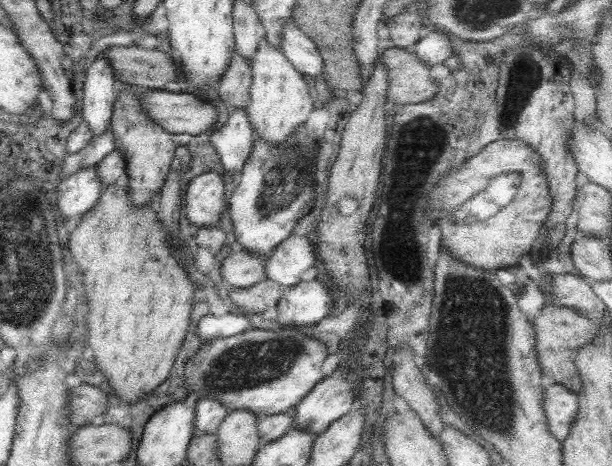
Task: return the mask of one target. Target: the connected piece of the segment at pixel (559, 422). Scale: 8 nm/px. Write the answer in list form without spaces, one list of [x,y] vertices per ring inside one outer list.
[[[552,384],[543,388],[542,412],[545,416],[548,433],[558,443],[566,440],[576,409],[577,400],[574,392],[566,390],[559,384]]]

